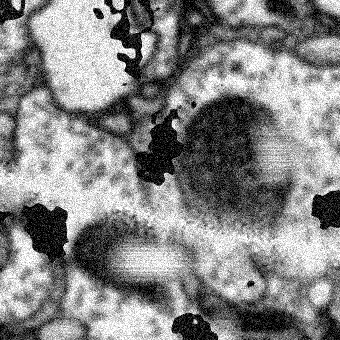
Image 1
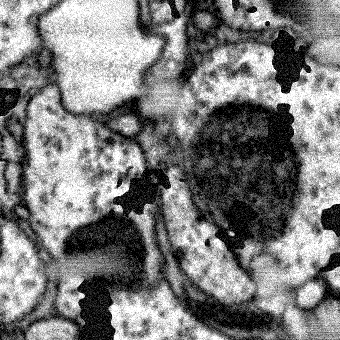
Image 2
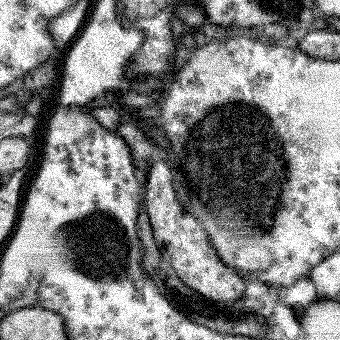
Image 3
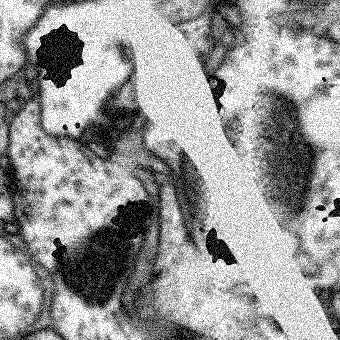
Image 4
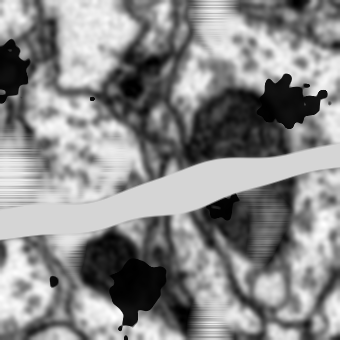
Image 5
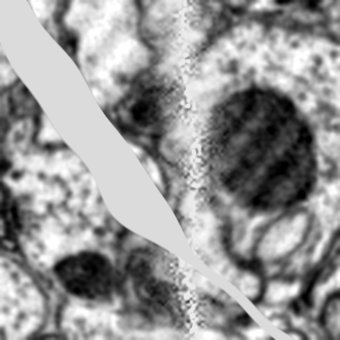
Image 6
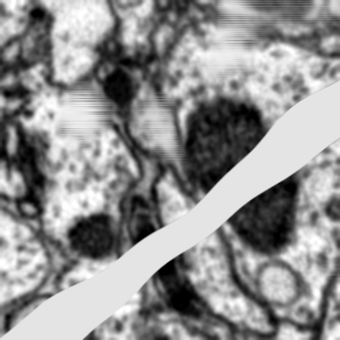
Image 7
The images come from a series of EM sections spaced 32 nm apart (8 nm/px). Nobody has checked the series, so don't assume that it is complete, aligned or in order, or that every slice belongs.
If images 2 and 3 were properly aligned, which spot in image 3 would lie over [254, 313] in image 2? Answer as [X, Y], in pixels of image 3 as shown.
[243, 308]

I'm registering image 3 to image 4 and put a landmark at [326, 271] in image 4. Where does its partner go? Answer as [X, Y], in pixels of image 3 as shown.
[302, 286]

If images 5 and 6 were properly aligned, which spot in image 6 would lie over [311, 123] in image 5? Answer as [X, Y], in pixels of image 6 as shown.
[333, 112]

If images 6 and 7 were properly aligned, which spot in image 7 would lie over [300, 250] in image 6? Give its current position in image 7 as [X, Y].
[299, 303]

